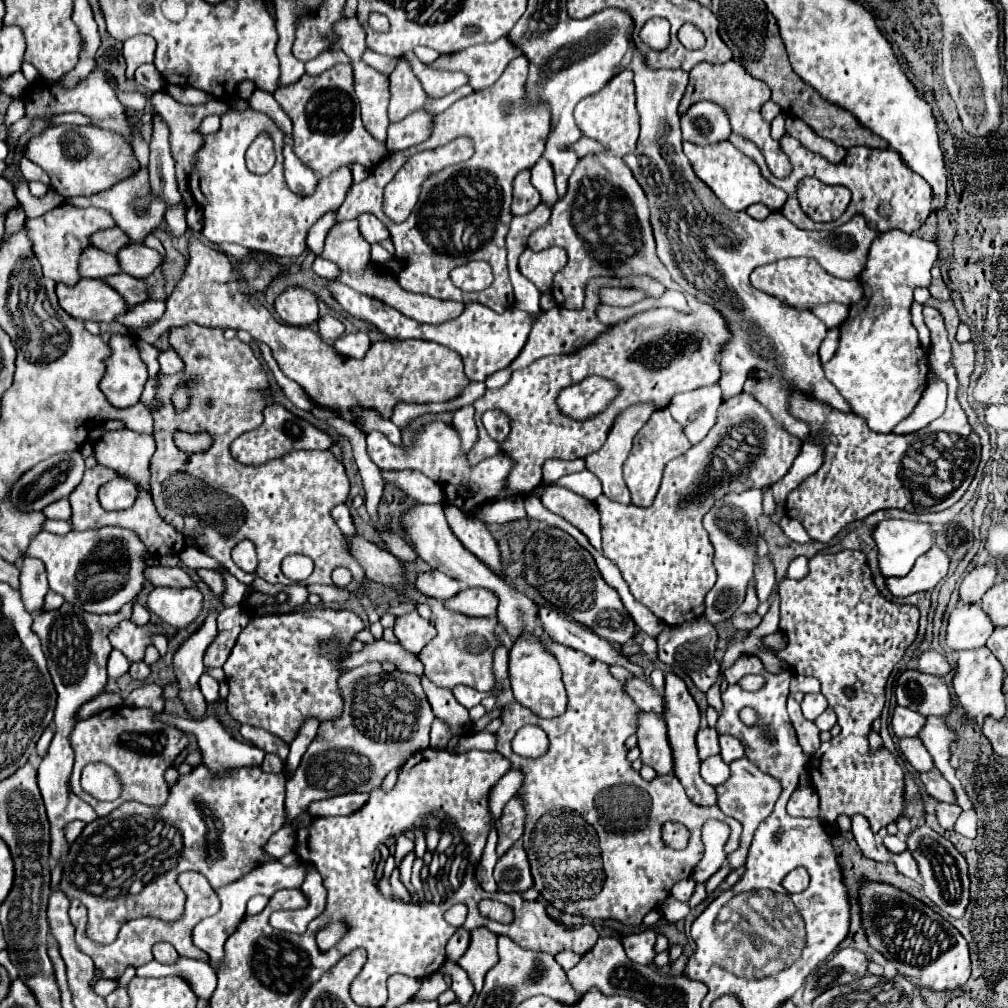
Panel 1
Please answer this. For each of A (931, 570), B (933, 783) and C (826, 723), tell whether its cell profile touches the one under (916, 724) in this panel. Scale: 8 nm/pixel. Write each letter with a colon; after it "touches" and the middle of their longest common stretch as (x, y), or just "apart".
A: apart
B: apart
C: apart

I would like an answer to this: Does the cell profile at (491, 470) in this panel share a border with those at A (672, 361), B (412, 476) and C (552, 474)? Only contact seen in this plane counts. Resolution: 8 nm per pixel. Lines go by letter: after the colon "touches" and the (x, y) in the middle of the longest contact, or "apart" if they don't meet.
A: touches (494, 455)
B: touches (421, 473)
C: apart

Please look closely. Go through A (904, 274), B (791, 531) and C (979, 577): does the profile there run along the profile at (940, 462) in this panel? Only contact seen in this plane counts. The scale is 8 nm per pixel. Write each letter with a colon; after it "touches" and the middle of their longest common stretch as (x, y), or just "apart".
A: touches (867, 423)
B: touches (801, 525)
C: apart

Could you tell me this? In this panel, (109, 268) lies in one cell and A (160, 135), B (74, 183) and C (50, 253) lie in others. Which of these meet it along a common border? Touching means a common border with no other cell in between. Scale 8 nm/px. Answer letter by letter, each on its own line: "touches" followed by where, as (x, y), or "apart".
A: apart
B: apart
C: touches (79, 260)

